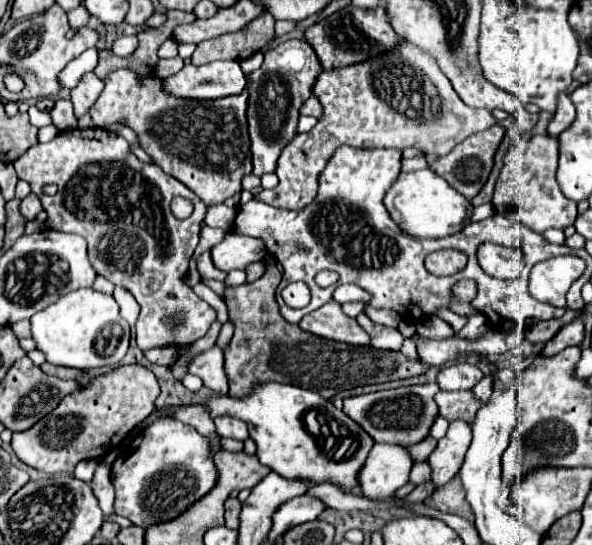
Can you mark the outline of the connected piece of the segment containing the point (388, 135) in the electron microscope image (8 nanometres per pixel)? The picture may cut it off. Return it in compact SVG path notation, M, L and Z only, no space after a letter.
M408 41L398 45L398 51L384 53L382 57L364 61L362 65L320 73L314 85L314 95L318 95L324 107L318 125L310 133L298 133L282 149L276 169L280 179L278 187L262 191L256 197L272 207L304 209L310 205L316 199L322 169L342 145L364 149L418 147L422 153L442 157L468 135L486 131L498 123L492 111L468 107L458 97L446 75L442 75L438 65L434 65L434 59L426 57L422 49Z

